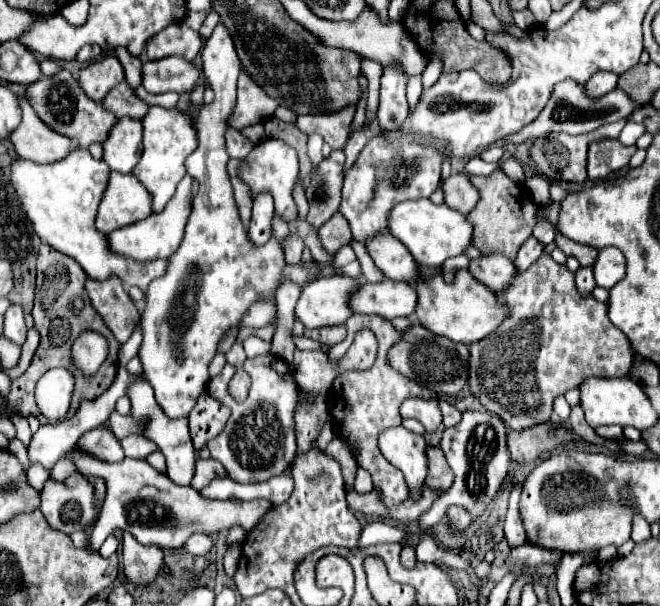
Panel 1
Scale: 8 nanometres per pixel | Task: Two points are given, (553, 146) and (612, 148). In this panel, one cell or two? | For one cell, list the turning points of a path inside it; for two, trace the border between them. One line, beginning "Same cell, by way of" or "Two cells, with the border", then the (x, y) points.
Two cells, with the border (587, 180), (587, 152), (590, 143), (598, 142), (602, 139), (607, 138), (619, 138)

